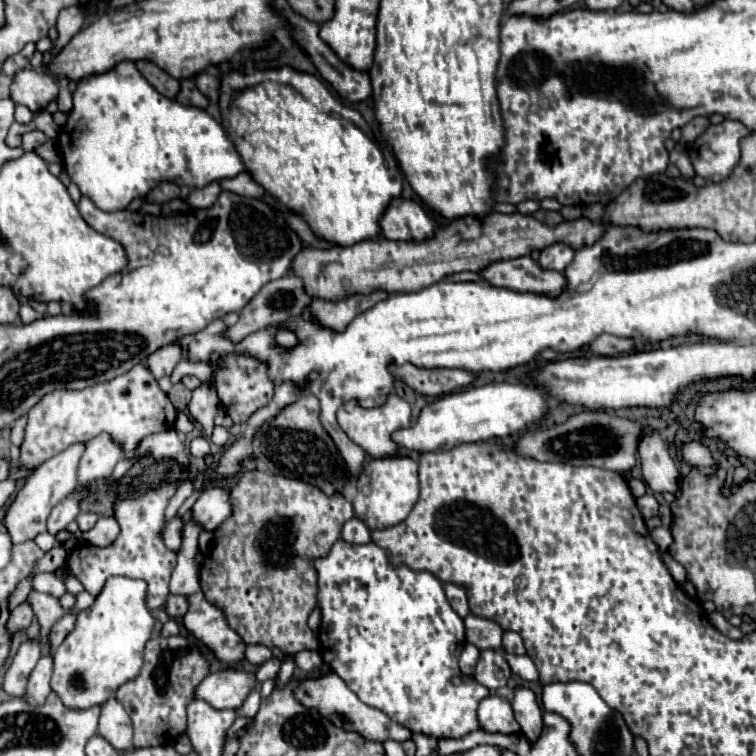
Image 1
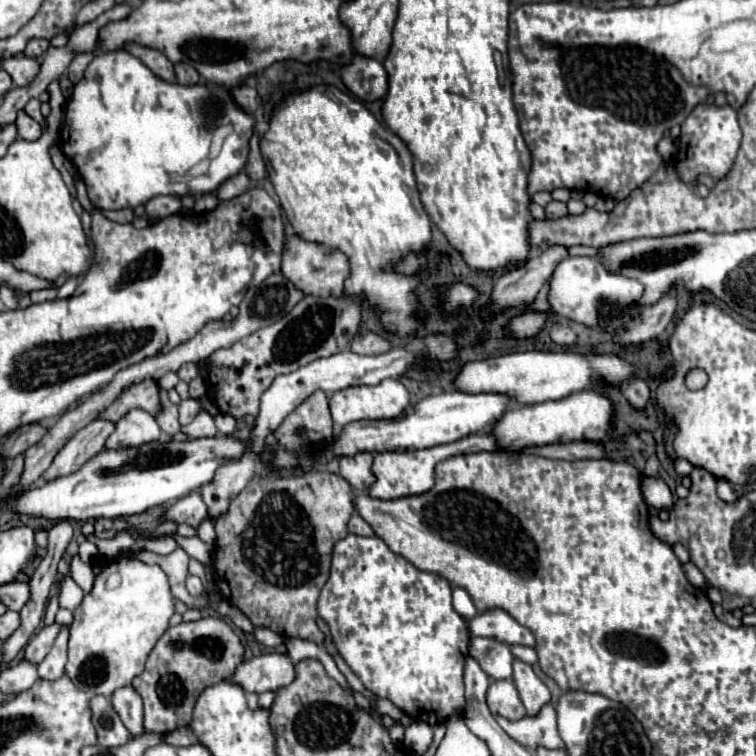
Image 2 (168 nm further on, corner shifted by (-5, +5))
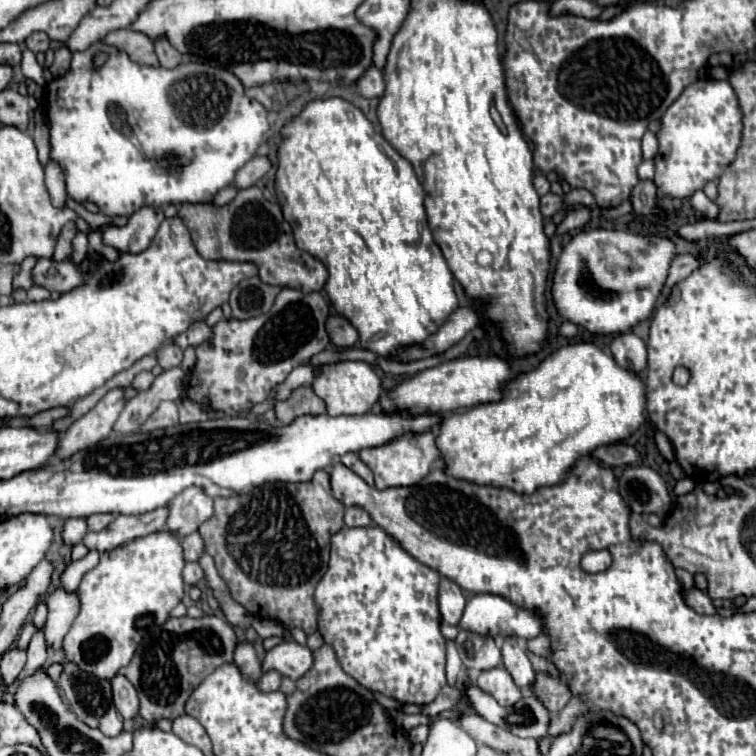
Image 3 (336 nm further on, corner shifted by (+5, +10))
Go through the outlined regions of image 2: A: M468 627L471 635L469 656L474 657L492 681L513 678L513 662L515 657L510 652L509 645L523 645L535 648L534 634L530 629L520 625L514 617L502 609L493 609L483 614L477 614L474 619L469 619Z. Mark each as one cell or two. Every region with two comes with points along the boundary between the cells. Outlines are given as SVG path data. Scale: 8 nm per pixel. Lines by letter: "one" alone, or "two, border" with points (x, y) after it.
A: two, border (471, 637), (478, 635), (493, 637), (507, 644)

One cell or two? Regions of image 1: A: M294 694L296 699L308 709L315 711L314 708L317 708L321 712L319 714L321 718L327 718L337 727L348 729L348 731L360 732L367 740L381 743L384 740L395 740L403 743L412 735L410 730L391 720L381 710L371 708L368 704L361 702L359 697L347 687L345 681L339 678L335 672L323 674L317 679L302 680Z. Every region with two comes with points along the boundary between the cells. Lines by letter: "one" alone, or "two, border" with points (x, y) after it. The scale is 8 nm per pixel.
A: one

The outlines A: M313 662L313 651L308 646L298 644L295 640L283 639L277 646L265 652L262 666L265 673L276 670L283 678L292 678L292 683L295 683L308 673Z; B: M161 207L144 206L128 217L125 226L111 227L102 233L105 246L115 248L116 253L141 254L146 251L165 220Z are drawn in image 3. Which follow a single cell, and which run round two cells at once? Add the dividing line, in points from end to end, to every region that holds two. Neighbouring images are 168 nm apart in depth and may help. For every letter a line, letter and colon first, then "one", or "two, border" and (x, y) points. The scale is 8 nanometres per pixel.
A: one
B: one

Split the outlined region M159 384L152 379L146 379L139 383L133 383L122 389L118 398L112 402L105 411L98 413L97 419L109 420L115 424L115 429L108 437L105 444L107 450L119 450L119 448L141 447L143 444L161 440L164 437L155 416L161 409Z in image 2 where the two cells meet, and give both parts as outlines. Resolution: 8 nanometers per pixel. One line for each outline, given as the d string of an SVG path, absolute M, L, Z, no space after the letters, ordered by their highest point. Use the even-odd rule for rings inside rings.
M146 379L122 389L118 398L105 411L98 413L97 419L109 420L115 424L133 409L157 416L161 407L159 384L152 379Z
M133 409L115 423L115 429L106 441L105 449L141 447L163 437L155 416L150 415L150 412Z

